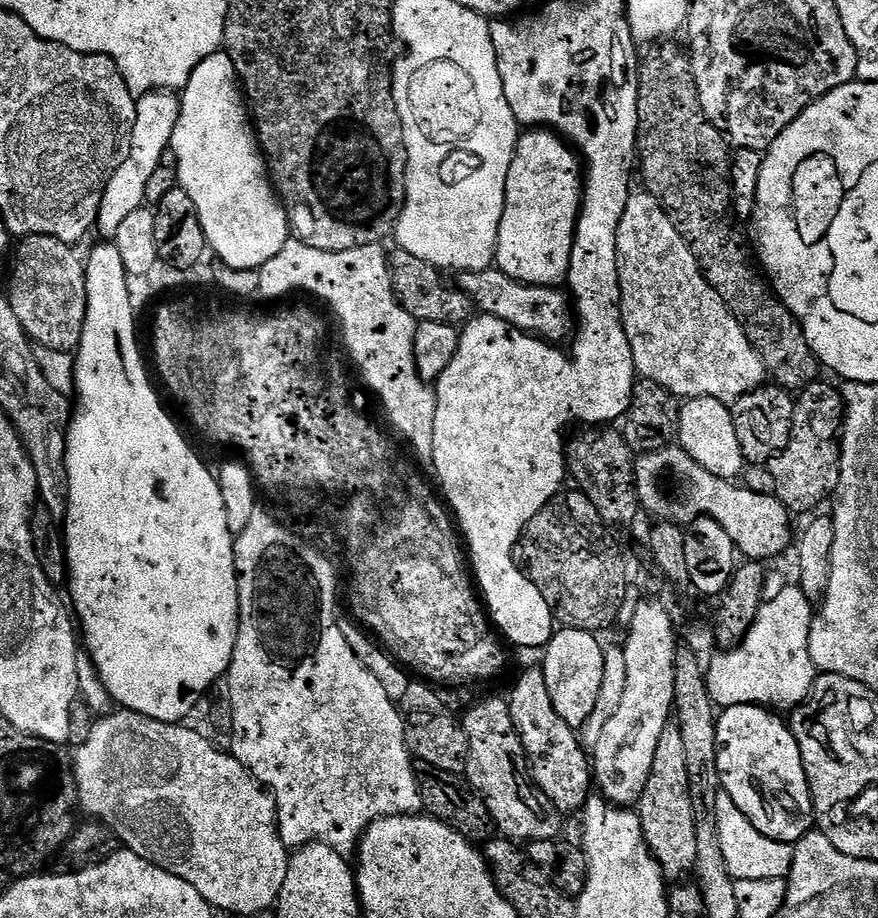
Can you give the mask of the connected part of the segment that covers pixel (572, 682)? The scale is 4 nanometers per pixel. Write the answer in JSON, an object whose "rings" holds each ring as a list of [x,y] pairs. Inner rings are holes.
{"rings":[[[561,627],[553,635],[543,649],[544,664],[542,671],[546,690],[550,690],[550,702],[554,702],[554,710],[562,714],[562,718],[577,730],[594,714],[598,702],[598,690],[602,690],[604,677],[604,648],[596,641],[597,637],[590,632],[577,628]]]}

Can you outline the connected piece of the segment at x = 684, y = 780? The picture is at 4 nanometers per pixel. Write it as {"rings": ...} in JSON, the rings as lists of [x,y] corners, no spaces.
{"rings":[[[670,722],[663,730],[661,741],[658,742],[650,778],[638,801],[638,815],[643,826],[644,840],[663,870],[665,879],[678,882],[689,877],[697,862],[697,835],[694,832],[696,819],[690,799],[686,750],[679,725],[674,722]]]}

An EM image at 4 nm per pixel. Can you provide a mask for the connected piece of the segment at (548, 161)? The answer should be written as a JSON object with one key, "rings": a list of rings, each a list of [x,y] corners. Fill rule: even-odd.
{"rings":[[[538,128],[528,130],[520,137],[516,144],[516,153],[510,162],[510,174],[506,178],[506,202],[502,210],[502,222],[498,226],[498,242],[496,243],[495,267],[500,269],[512,279],[516,279],[523,284],[533,284],[534,286],[560,286],[568,279],[568,272],[572,268],[572,247],[574,246],[574,234],[576,233],[576,219],[580,216],[580,205],[582,203],[582,160],[574,151],[571,144],[563,136],[555,131]]]}

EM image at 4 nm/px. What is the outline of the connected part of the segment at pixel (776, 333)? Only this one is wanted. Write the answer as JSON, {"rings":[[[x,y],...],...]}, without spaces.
{"rings":[[[660,42],[655,46],[647,49],[648,57],[645,55],[640,62],[640,85],[638,86],[638,172],[639,175],[644,175],[643,187],[654,198],[658,198],[658,202],[668,212],[668,217],[676,223],[678,234],[682,234],[682,238],[692,248],[692,253],[696,261],[700,263],[700,269],[704,271],[704,277],[711,284],[716,284],[716,288],[720,288],[720,292],[724,292],[724,300],[728,300],[728,304],[732,304],[732,315],[735,316],[739,324],[744,327],[744,332],[748,336],[748,341],[756,347],[756,352],[762,358],[767,375],[772,376],[777,385],[789,390],[799,390],[805,388],[808,384],[815,384],[821,379],[822,365],[820,359],[814,354],[814,350],[810,350],[810,346],[806,342],[803,332],[800,330],[800,325],[796,323],[796,317],[784,307],[784,303],[780,301],[776,295],[771,283],[766,279],[757,257],[754,255],[754,248],[751,243],[744,241],[742,233],[736,229],[731,210],[734,203],[732,201],[732,158],[734,155],[733,149],[730,147],[723,132],[717,130],[711,122],[706,118],[706,114],[702,110],[702,102],[698,98],[698,86],[694,82],[694,74],[692,73],[691,59],[686,55],[685,49],[678,45],[672,44],[676,42]]]}

